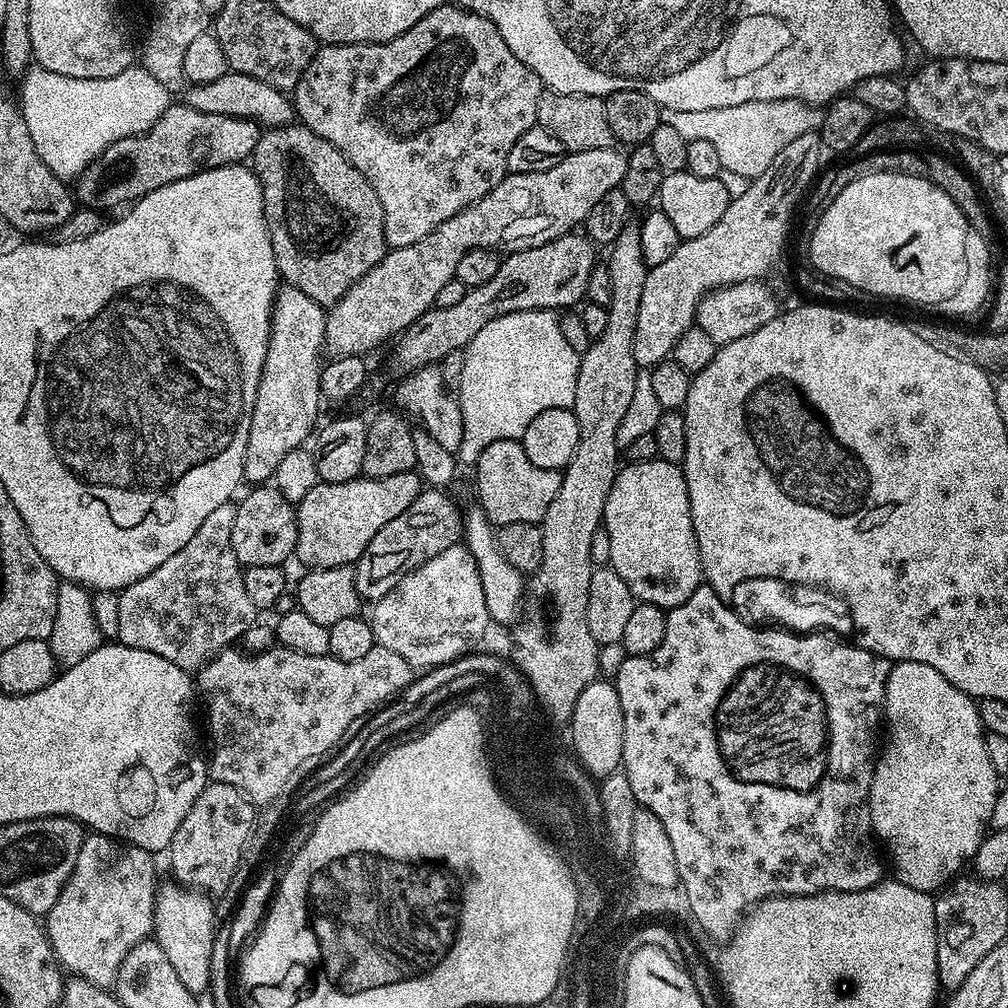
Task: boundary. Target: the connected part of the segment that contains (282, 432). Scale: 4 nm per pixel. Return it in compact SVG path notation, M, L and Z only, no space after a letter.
M287 286L277 287L276 303L272 305L272 333L268 339L266 362L262 366L262 378L258 386L258 398L254 402L254 414L250 422L250 438L246 438L244 455L244 480L252 486L264 486L273 479L286 454L301 447L308 435L313 435L317 427L316 415L320 412L320 371L322 359L320 352L325 351L324 335L328 317L325 309L314 298L306 298L302 290Z

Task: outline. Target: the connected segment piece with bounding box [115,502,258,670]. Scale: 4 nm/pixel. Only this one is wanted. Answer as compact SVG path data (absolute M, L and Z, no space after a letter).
M235 503L218 506L218 510L213 510L206 522L198 526L198 534L194 534L194 538L190 538L174 558L166 558L158 570L122 589L118 602L118 634L115 637L119 643L138 650L150 650L150 654L158 654L158 658L166 658L166 662L174 662L174 666L179 668L199 670L222 649L233 647L244 637L246 630L257 623L258 609L246 595L242 566L230 542L235 513Z

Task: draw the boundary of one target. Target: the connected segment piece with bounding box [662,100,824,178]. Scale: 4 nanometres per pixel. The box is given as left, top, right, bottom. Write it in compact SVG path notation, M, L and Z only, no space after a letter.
M751 100L742 102L742 106L722 106L718 110L667 110L662 120L678 130L686 141L706 138L706 142L714 145L726 170L755 178L770 167L794 138L816 132L824 113L800 100Z

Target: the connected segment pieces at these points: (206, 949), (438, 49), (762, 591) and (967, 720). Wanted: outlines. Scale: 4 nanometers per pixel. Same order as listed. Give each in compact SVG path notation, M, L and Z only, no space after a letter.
M175 882L161 883L156 893L156 913L154 914L154 939L156 945L166 954L174 974L178 974L182 986L193 994L207 993L210 982L210 954L216 941L218 925L216 912L207 895L189 890Z
M445 2L442 6L430 10L430 14L414 22L410 30L395 36L393 40L381 44L324 44L317 47L310 66L306 66L302 78L298 78L296 83L294 112L299 123L314 134L326 138L326 142L335 146L364 175L366 182L374 186L374 194L378 194L378 202L382 202L386 242L389 249L393 249L414 246L414 242L422 242L426 234L438 230L442 222L454 218L454 214L478 202L478 198L490 194L490 190L494 190L494 186L498 186L498 182L502 182L505 176L509 175L508 159L514 142L518 142L518 138L522 138L526 130L537 127L536 115L541 91L542 85L538 74L534 74L534 70L530 70L526 62L514 58L514 50L506 46L502 34L498 34L498 26L494 26L490 18L459 8L455 2Z
M752 578L736 585L732 591L730 602L736 609L736 613L748 623L775 622L777 625L797 634L826 631L847 636L846 634L851 635L853 633L852 615L844 607L843 600L837 598L835 593L820 588L798 588L792 591L794 593L785 589L792 591L787 589L783 581L770 578Z
M902 660L888 669L883 719L886 732L888 728L888 741L884 744L884 753L881 756L879 753L875 761L868 795L872 831L892 855L895 879L914 890L936 894L959 873L956 871L963 864L971 861L990 828L991 810L998 793L998 773L986 750L980 710L973 697L946 682L934 666Z

